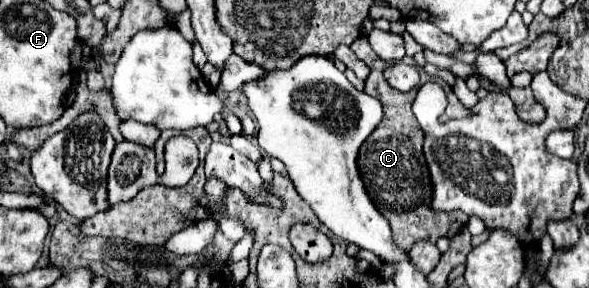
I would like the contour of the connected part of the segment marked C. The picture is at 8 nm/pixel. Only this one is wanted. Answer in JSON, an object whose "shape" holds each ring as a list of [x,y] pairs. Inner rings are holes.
{"shape":[[[360,36],[352,44],[352,50],[356,52],[358,58],[362,58],[372,68],[370,76],[366,78],[364,90],[376,96],[384,106],[382,124],[378,124],[378,128],[368,136],[366,144],[362,144],[360,148],[358,168],[372,202],[390,222],[394,244],[398,244],[398,248],[402,248],[404,252],[410,252],[410,248],[420,240],[436,242],[440,236],[452,238],[466,224],[468,216],[462,212],[434,212],[428,208],[428,202],[432,196],[432,184],[430,184],[428,168],[422,154],[424,134],[416,122],[416,116],[412,114],[412,102],[416,98],[418,88],[410,92],[400,92],[392,88],[388,80],[382,76],[390,64],[382,62],[376,56],[376,52],[370,48],[364,36]]]}

